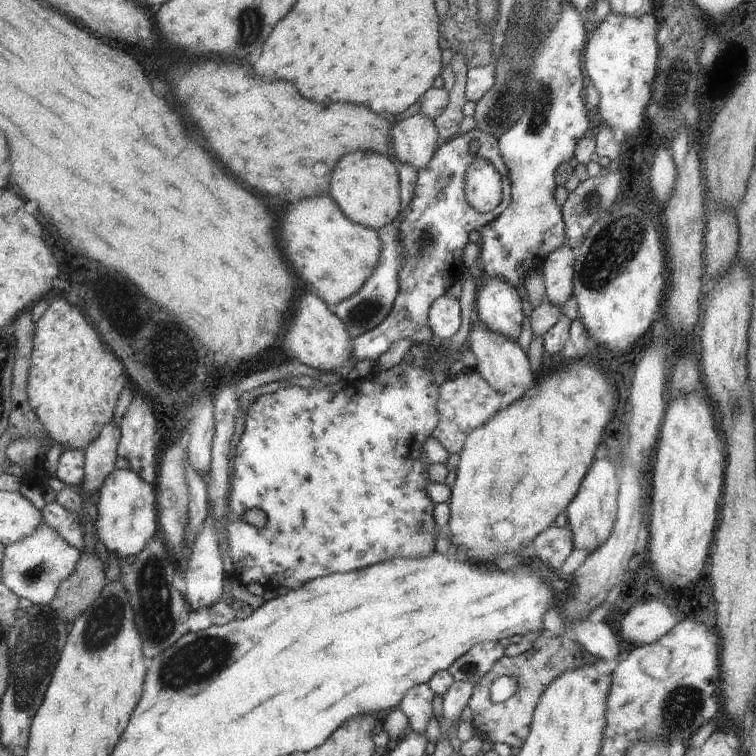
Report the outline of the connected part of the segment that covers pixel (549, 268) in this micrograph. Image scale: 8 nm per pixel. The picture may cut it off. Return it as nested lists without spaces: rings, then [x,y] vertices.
[[[566,244],[551,252],[541,268],[546,297],[556,306],[563,307],[573,295],[575,254]]]

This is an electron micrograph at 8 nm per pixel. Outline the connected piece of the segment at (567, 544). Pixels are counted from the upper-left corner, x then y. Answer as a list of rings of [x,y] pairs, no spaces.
[[[552,525],[541,532],[533,541],[536,555],[542,562],[548,564],[548,568],[555,573],[565,576],[562,565],[566,558],[575,549],[573,547],[573,534],[568,525],[556,527]]]

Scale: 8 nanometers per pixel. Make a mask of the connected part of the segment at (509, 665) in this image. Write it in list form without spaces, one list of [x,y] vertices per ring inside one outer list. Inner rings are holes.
[[[542,629],[541,635],[533,642],[532,648],[515,657],[505,655],[475,684],[467,705],[472,709],[472,725],[484,739],[492,743],[504,742],[512,748],[521,748],[528,738],[533,721],[533,712],[540,695],[565,672],[583,667],[585,660],[579,644],[568,636],[553,636],[550,630]],[[511,676],[517,682],[514,696],[501,703],[490,700],[490,685],[494,678]]]

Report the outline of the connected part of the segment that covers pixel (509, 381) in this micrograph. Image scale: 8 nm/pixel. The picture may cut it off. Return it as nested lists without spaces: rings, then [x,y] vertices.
[[[475,317],[472,329],[467,338],[467,346],[474,356],[476,356],[476,371],[482,375],[482,378],[499,393],[508,392],[514,386],[520,386],[526,390],[525,394],[533,390],[537,384],[538,376],[531,369],[531,362],[526,353],[522,351],[518,343],[502,336],[501,334],[492,332],[480,320]]]

